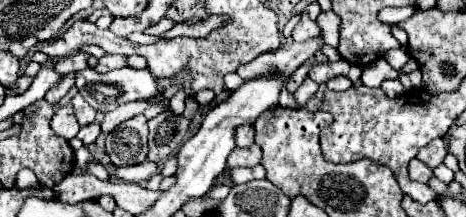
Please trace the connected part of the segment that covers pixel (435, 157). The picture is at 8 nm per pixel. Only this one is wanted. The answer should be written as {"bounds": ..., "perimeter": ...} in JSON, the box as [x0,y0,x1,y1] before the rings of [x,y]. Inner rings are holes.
{"bounds":[417,139,447,169],"perimeter":[[[435,139],[435,141],[431,141],[429,145],[425,145],[425,147],[417,153],[417,159],[423,161],[425,165],[429,165],[431,169],[435,169],[439,163],[443,163],[445,155],[447,155],[445,141],[443,141],[443,139]]]}

